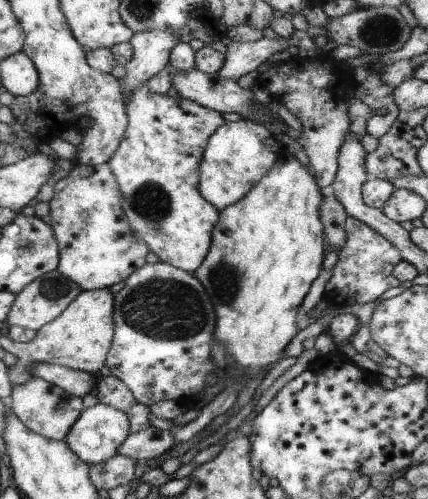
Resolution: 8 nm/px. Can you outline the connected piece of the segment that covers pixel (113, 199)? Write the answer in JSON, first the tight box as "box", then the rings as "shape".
{"box":[48,162,149,291],"shape":[[[74,162],[72,169],[51,185],[53,194],[48,201],[48,214],[58,246],[58,263],[55,269],[60,275],[75,283],[81,291],[90,291],[123,282],[136,268],[143,266],[145,254],[149,250],[147,245],[129,230],[120,207],[119,187],[106,162],[92,167]]]}

